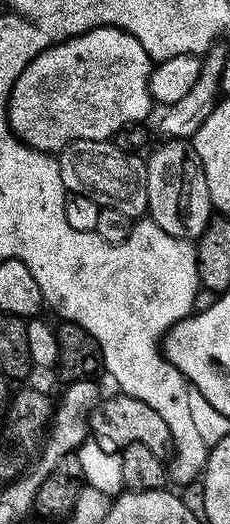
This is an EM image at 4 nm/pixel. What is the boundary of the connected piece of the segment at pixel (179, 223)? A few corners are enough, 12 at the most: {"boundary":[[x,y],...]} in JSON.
{"boundary":[[167,138],[146,157],[149,219],[198,241],[213,219],[201,158]]}

